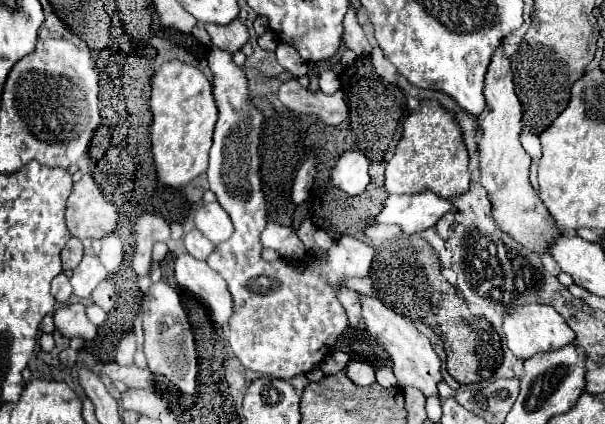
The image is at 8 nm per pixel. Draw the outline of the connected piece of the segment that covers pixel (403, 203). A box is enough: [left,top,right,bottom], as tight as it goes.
[376,191,452,233]

